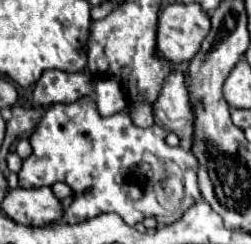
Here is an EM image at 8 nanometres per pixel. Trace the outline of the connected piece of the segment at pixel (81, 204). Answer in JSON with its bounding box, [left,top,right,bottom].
[19,97,199,225]

